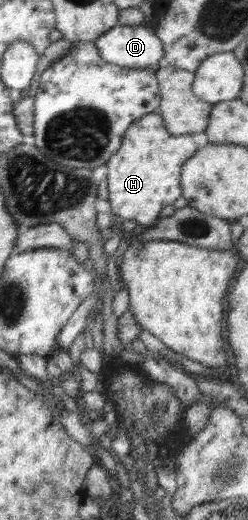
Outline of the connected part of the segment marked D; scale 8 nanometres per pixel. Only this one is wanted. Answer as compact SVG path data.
M117 23L93 43L99 50L99 56L114 65L143 69L164 63L163 44L150 27Z

